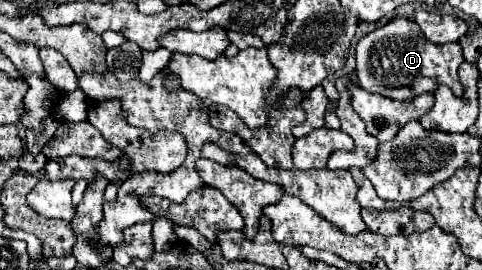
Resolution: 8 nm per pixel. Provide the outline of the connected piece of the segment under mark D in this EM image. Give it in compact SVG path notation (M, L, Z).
M408 17L392 19L388 25L364 35L356 45L356 73L360 87L400 101L422 93L434 93L438 85L448 85L460 97L464 93L458 79L458 67L462 61L464 55L460 43L434 45Z

